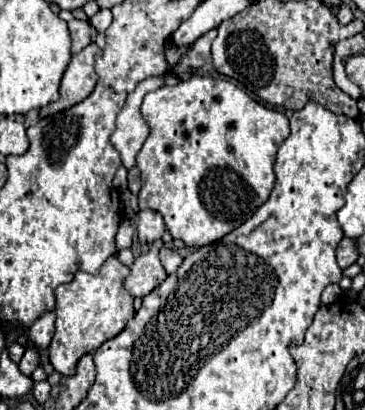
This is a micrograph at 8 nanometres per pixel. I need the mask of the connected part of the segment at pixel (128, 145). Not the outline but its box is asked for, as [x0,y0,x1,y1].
[109,76,165,170]

